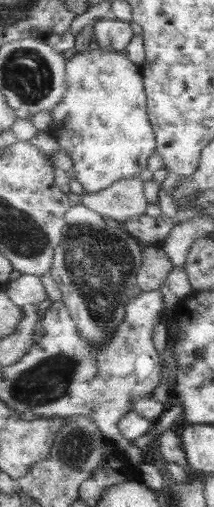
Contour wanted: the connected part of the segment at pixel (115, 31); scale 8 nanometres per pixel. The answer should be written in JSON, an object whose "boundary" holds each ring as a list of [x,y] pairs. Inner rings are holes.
{"boundary":[[[104,17],[95,23],[96,42],[103,48],[123,52],[131,43],[135,32],[131,22]]]}

